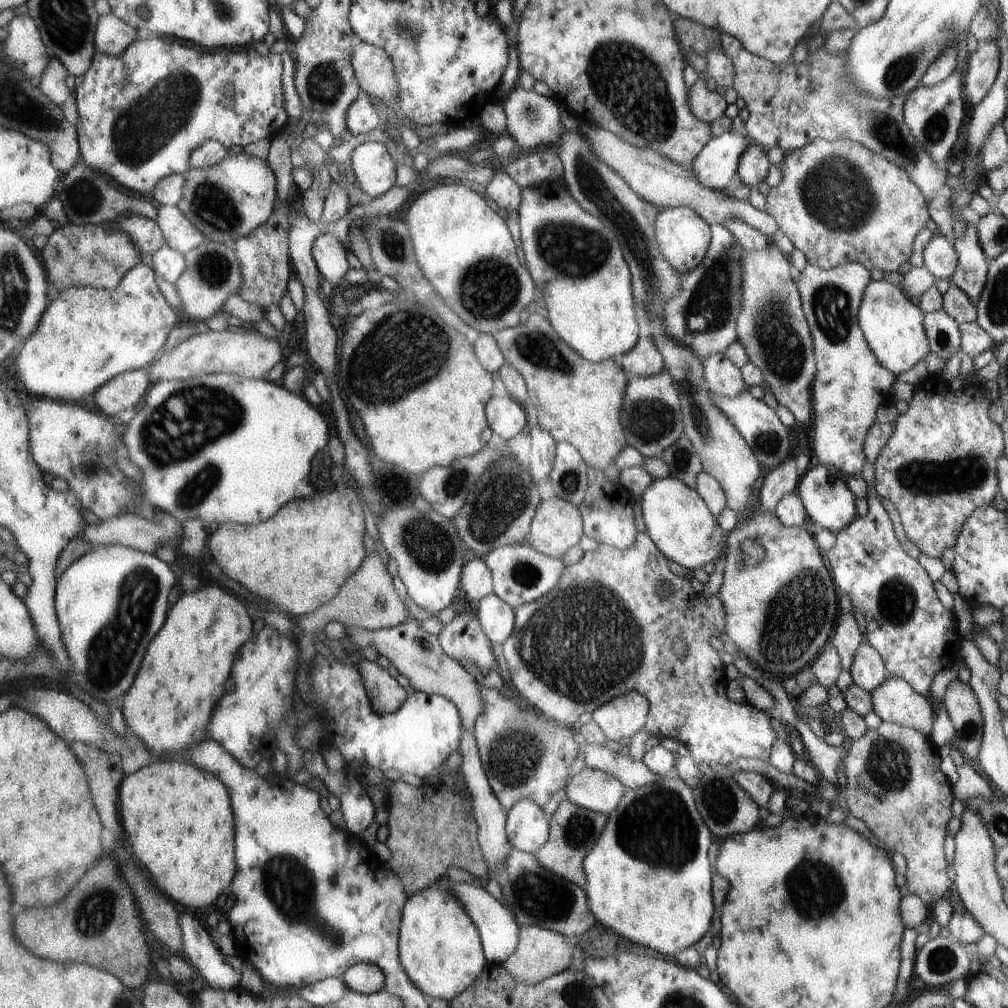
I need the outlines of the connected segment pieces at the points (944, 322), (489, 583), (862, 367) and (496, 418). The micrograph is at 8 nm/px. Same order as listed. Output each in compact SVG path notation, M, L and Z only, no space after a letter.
M944 309L923 313L929 352L948 360L961 348L959 324Z
M484 558L468 561L463 570L464 597L469 604L477 605L483 598L495 592L492 569Z
M846 263L824 270L806 265L797 284L803 311L808 321L817 371L811 388L812 418L812 464L827 466L844 477L861 476L865 464L864 441L869 428L874 424L878 407L892 403L891 386L896 376L882 366L874 356L859 327L859 306L866 285L871 281L870 271L860 263Z
M510 395L508 398L494 396L487 404L489 423L505 440L512 440L528 426L528 414L524 407L518 399L510 398Z

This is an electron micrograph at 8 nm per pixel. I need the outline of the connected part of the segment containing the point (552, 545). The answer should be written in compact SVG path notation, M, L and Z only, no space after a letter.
M558 495L543 500L535 516L529 543L540 552L562 559L584 538L585 520L579 508Z

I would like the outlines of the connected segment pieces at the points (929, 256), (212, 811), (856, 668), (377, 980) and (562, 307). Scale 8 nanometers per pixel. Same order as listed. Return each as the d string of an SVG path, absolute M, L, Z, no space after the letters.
M934 233L923 252L923 266L935 279L950 279L958 257L954 245L944 235Z
M156 760L132 775L121 786L121 815L124 828L136 838L134 854L152 872L152 878L179 906L206 908L228 893L238 874L236 866L236 816L228 786L212 772L180 760Z
M865 640L856 649L849 668L853 682L862 690L871 693L888 676L885 664L876 649Z
M368 962L350 967L344 980L352 991L371 995L387 988L387 973L380 965Z
M562 180L552 184L546 183L539 187L528 187L523 189L523 206L519 210L522 241L525 250L525 256L528 259L528 266L532 276L535 278L536 284L539 286L544 297L541 299L541 304L545 305L549 311L549 319L552 326L560 333L560 336L567 340L572 348L576 349L582 356L587 357L595 363L604 362L606 359L614 358L622 353L626 356L628 351L634 350L640 340L640 322L638 322L638 314L636 314L634 276L631 271L631 266L628 264L625 256L622 243L619 241L617 233L615 233L599 216L592 214L583 204L573 195L573 192L567 187Z

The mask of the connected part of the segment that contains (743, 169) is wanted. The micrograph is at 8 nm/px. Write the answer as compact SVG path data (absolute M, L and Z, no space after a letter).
M752 144L738 161L737 172L741 182L750 187L758 186L765 180L771 166L768 155L762 147Z

